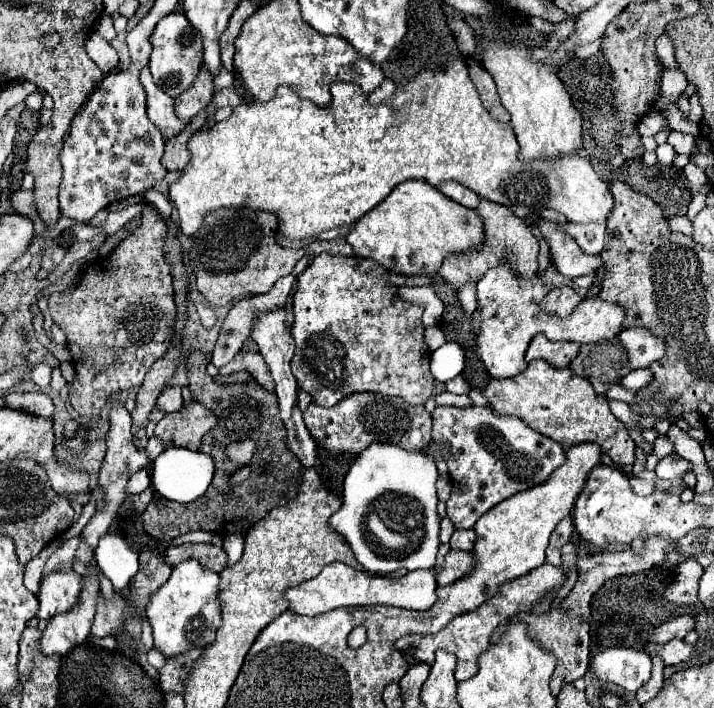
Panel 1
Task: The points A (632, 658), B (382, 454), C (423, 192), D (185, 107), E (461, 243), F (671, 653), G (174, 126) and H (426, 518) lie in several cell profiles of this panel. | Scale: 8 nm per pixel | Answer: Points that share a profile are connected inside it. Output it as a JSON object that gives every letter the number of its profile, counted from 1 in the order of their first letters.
{"A":1,"B":2,"C":3,"D":4,"E":3,"F":5,"G":6,"H":2}

